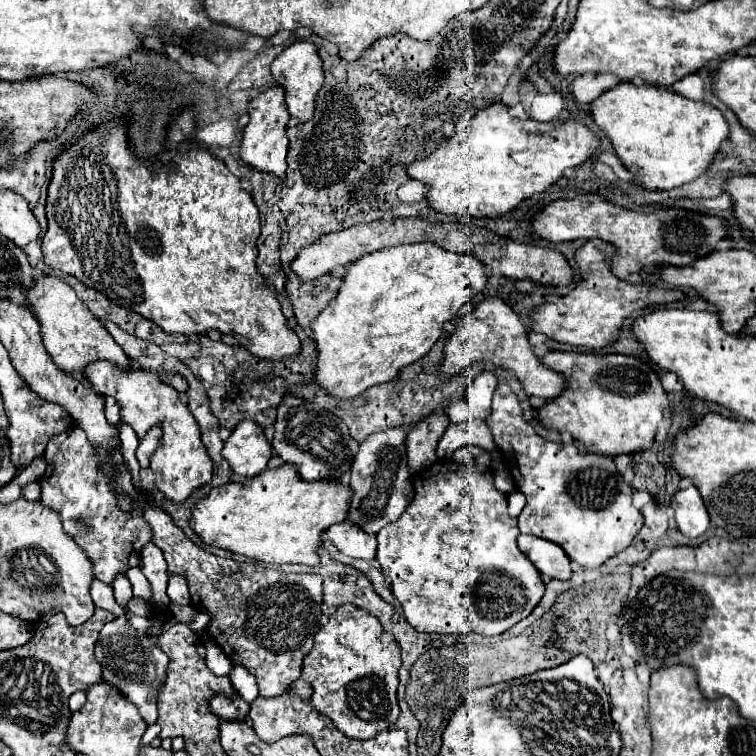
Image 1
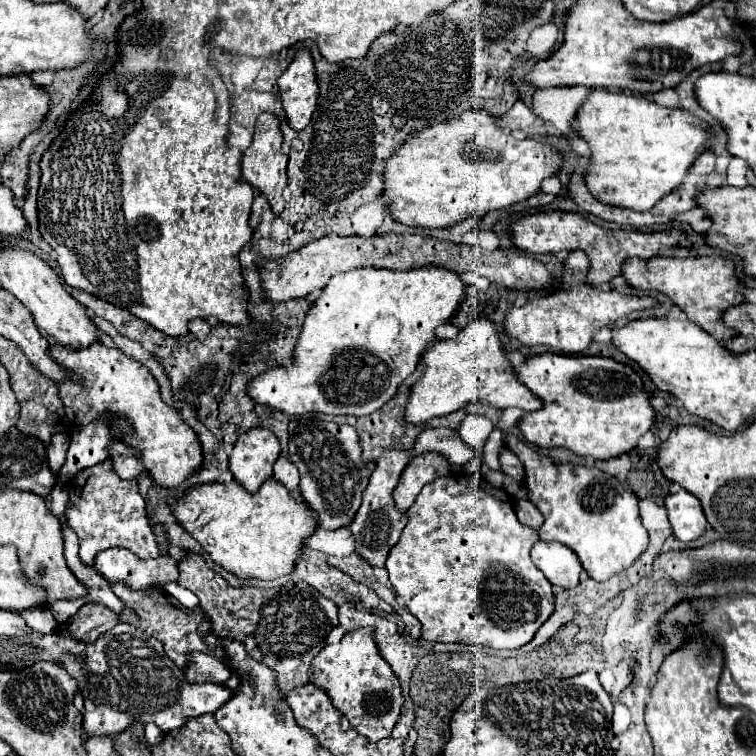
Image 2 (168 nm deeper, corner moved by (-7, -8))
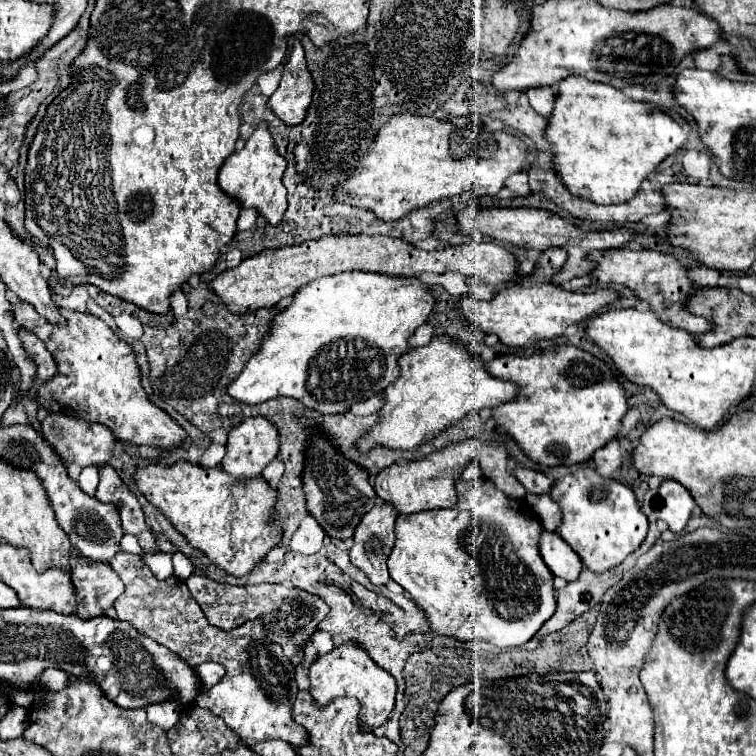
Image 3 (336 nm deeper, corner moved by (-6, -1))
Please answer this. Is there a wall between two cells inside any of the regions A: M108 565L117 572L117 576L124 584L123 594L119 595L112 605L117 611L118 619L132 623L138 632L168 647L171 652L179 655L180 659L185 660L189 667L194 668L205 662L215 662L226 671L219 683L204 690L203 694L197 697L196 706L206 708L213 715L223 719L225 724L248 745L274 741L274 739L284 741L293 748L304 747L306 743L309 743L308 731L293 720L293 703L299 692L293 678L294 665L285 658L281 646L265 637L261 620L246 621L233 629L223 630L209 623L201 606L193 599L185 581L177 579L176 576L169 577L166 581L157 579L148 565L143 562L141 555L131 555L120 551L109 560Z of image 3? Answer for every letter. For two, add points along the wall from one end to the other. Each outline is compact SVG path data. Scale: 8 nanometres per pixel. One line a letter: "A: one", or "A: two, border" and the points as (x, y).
A: one

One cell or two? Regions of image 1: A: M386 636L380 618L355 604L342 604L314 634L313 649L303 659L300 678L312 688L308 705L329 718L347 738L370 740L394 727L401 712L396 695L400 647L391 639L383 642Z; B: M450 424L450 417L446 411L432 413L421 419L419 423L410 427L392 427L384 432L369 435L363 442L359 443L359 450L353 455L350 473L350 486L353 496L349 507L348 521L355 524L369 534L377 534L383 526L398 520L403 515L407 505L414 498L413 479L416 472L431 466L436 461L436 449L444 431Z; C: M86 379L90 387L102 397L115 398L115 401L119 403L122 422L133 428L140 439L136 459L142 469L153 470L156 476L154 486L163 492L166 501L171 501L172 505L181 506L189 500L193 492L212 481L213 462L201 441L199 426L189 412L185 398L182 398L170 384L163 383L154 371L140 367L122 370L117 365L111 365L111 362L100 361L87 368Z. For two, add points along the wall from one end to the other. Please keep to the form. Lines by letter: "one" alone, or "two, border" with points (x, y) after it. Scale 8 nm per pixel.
A: one
B: two, border (409, 428), (404, 437), (404, 452), (407, 462), (414, 473)
C: two, border (140, 439), (154, 424), (158, 424), (162, 428), (162, 443), (150, 456), (149, 467)

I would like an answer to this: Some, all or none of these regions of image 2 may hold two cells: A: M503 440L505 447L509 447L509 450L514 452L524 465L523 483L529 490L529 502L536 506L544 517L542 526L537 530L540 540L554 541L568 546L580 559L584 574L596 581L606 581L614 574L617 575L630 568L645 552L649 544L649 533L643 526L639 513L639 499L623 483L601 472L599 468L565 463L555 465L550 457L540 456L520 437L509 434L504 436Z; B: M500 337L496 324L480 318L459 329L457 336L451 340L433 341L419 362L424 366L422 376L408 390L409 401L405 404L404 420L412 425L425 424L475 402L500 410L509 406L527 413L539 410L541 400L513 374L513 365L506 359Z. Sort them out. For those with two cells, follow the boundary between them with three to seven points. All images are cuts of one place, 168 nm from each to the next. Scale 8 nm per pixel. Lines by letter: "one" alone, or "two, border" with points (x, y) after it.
A: one
B: one

